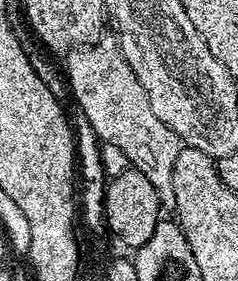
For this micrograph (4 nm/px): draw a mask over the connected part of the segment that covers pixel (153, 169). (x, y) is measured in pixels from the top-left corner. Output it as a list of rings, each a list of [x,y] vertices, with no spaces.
[[[108,34],[101,35],[99,40],[67,53],[66,60],[68,60],[66,83],[70,89],[71,99],[73,101],[76,99],[77,106],[84,111],[84,116],[88,119],[93,134],[104,144],[118,146],[118,150],[126,154],[129,165],[137,168],[142,174],[146,174],[150,186],[154,186],[158,194],[161,209],[175,209],[172,171],[174,162],[178,160],[182,141],[178,138],[178,134],[174,134],[174,130],[170,130],[170,126],[166,126],[166,122],[158,118],[158,114],[154,114],[154,110],[150,110],[150,98],[146,98],[146,90],[142,90],[142,82],[138,82],[134,70],[130,70],[115,39]]]

